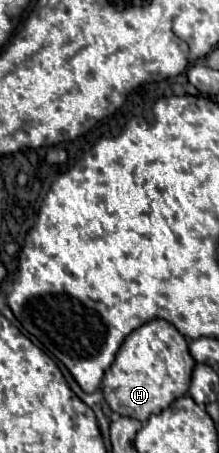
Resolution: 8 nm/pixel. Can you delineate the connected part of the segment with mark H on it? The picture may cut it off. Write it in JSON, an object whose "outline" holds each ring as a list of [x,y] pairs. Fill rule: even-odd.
{"outline":[[[150,320],[128,334],[122,342],[114,364],[106,370],[102,380],[104,398],[120,416],[146,422],[152,414],[162,412],[188,392],[194,364],[186,338],[168,320]]]}

